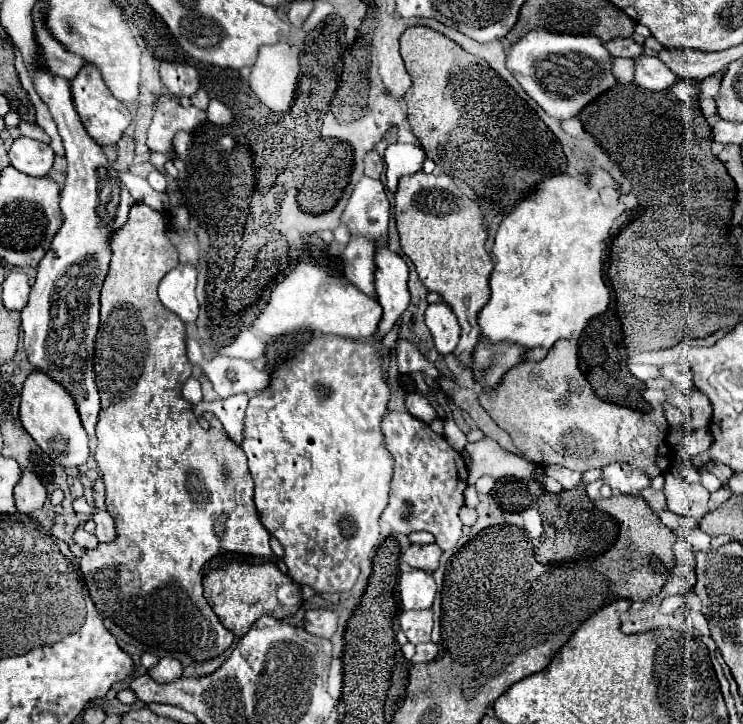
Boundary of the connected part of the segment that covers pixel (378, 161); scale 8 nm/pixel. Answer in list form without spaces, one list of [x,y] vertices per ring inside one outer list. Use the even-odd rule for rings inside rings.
[[[375,150],[367,152],[367,156],[365,156],[365,174],[371,176],[371,178],[379,178],[381,172],[383,172],[383,158]]]

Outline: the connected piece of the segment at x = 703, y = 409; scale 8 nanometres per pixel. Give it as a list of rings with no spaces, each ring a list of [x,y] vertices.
[[[695,390],[691,394],[691,398],[699,398],[699,410],[691,412],[689,416],[689,430],[699,430],[703,426],[709,424],[709,418],[711,418],[711,402],[705,394],[701,394],[699,390]]]

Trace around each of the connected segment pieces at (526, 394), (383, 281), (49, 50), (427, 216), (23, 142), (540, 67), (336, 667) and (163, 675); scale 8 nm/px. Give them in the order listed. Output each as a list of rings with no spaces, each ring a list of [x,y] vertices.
[[[559,340],[541,362],[521,362],[507,370],[495,388],[483,388],[479,394],[479,404],[493,418],[493,422],[511,436],[513,444],[533,464],[561,464],[569,470],[587,472],[613,462],[625,462],[629,466],[641,468],[641,472],[645,472],[651,478],[663,474],[671,462],[671,450],[663,444],[669,424],[661,408],[651,410],[649,414],[641,414],[637,410],[599,400],[577,364],[577,344],[569,340]]]
[[[383,246],[375,250],[375,266],[375,288],[385,312],[378,331],[374,334],[376,340],[380,340],[395,326],[401,314],[409,308],[411,296],[407,288],[409,268],[403,262],[403,258],[399,258],[387,246]]]
[[[41,2],[33,8],[33,20],[35,20],[37,42],[39,42],[39,46],[41,46],[41,54],[43,54],[45,66],[47,66],[53,74],[73,80],[73,78],[81,72],[81,68],[83,68],[83,58],[77,56],[77,54],[67,52],[67,50],[47,32],[47,28],[45,28],[45,24],[43,24],[43,4],[41,4]]]
[[[415,172],[399,178],[395,194],[395,220],[401,248],[415,264],[419,280],[427,286],[427,290],[437,292],[459,318],[463,332],[453,352],[455,358],[461,358],[465,352],[473,356],[479,340],[477,312],[485,302],[489,302],[489,274],[493,270],[493,260],[487,250],[489,230],[483,224],[479,204],[463,194],[451,176]]]
[[[17,138],[9,148],[11,166],[33,178],[47,176],[53,166],[53,158],[55,152],[49,144],[31,138]]]
[[[545,30],[527,32],[513,44],[507,56],[507,68],[523,90],[557,120],[579,114],[583,106],[615,84],[615,78],[611,76],[611,54],[597,36],[551,34]]]
[[[333,658],[329,672],[329,694],[333,698],[341,696],[341,658]]]
[[[161,658],[159,664],[155,668],[149,670],[149,674],[157,680],[157,682],[171,682],[171,680],[177,680],[183,672],[183,666],[179,660],[175,658]]]

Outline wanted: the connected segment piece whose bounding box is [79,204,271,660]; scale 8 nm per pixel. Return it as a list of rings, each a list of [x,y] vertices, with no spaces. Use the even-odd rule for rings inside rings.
[[[133,204],[131,214],[127,224],[117,230],[111,238],[111,248],[113,248],[113,258],[109,264],[109,272],[101,290],[101,326],[95,338],[95,382],[101,394],[101,412],[99,412],[99,422],[97,422],[97,440],[99,446],[95,450],[95,460],[97,466],[101,470],[103,482],[105,482],[105,490],[107,490],[107,512],[113,516],[115,520],[115,530],[117,530],[117,538],[113,542],[107,544],[99,544],[93,550],[85,550],[85,554],[79,560],[79,570],[85,578],[85,584],[89,588],[91,600],[97,606],[97,610],[101,612],[103,618],[113,620],[119,628],[123,628],[127,634],[135,636],[139,642],[143,642],[145,646],[153,646],[153,648],[163,648],[163,650],[171,650],[171,652],[187,652],[191,658],[195,660],[209,660],[219,656],[221,652],[225,652],[231,644],[233,644],[233,632],[229,632],[217,618],[217,614],[209,608],[205,596],[203,596],[203,584],[201,584],[201,568],[203,564],[213,558],[213,556],[237,554],[245,556],[271,556],[271,548],[269,548],[269,532],[265,530],[265,526],[259,520],[259,514],[255,510],[253,504],[253,480],[249,474],[248,461],[243,454],[243,450],[231,442],[231,438],[217,428],[209,428],[203,430],[197,422],[197,416],[193,412],[193,404],[189,400],[183,398],[181,388],[185,384],[185,380],[189,380],[191,376],[191,362],[187,358],[187,334],[185,334],[185,324],[181,322],[179,316],[173,316],[173,312],[165,310],[165,306],[159,302],[157,288],[161,282],[161,276],[165,276],[165,272],[169,272],[169,268],[179,264],[179,254],[175,244],[167,238],[169,232],[169,212],[167,210],[153,210],[147,204]]]

